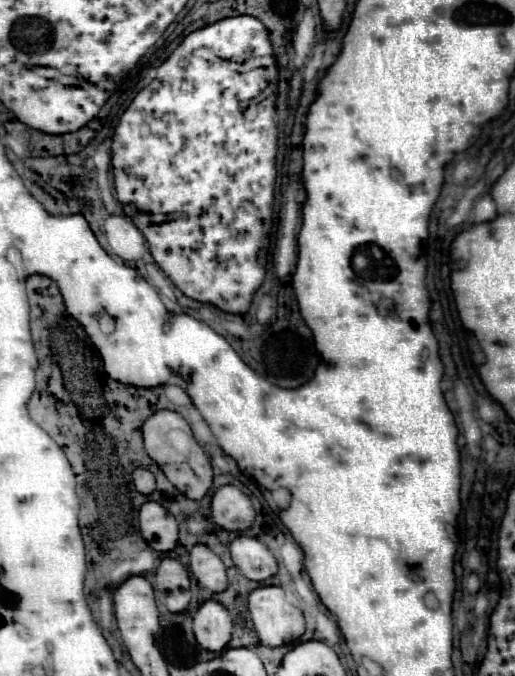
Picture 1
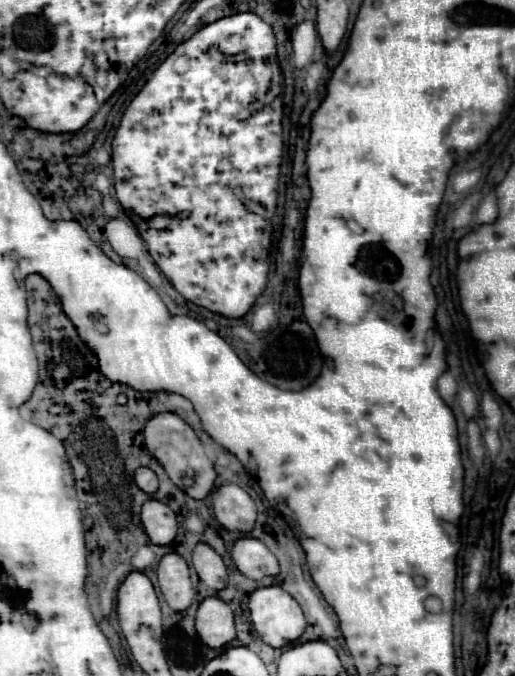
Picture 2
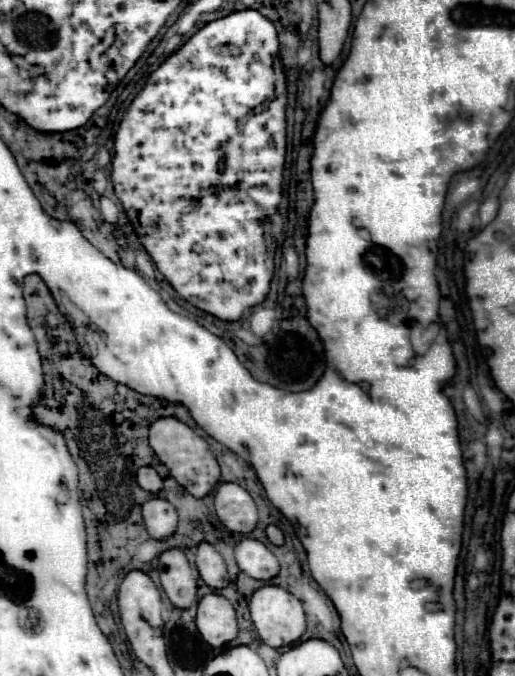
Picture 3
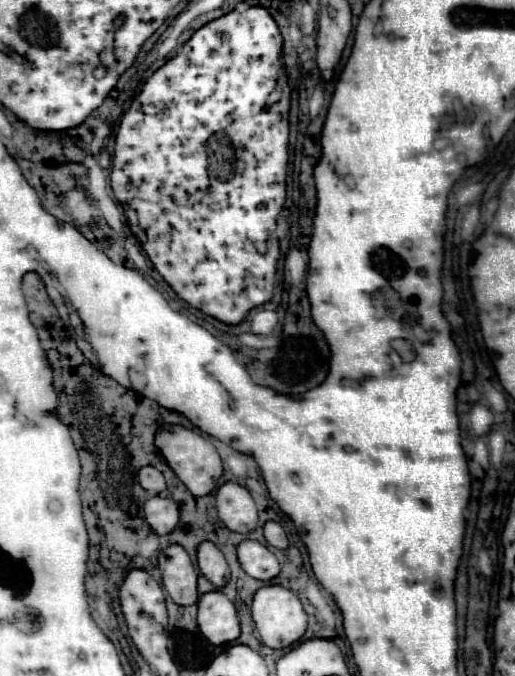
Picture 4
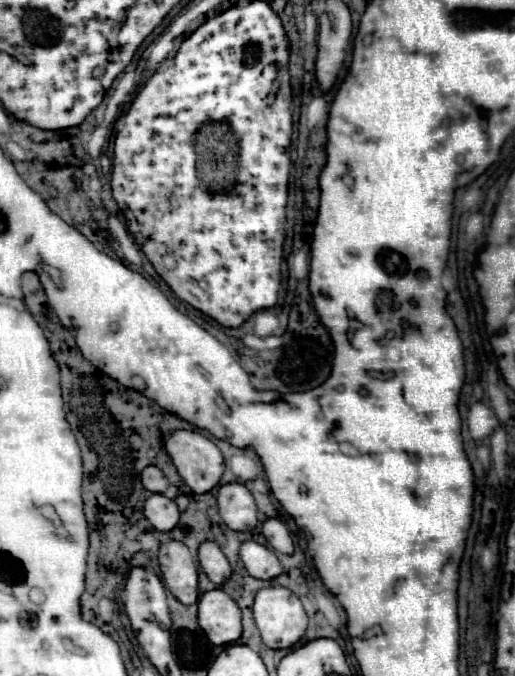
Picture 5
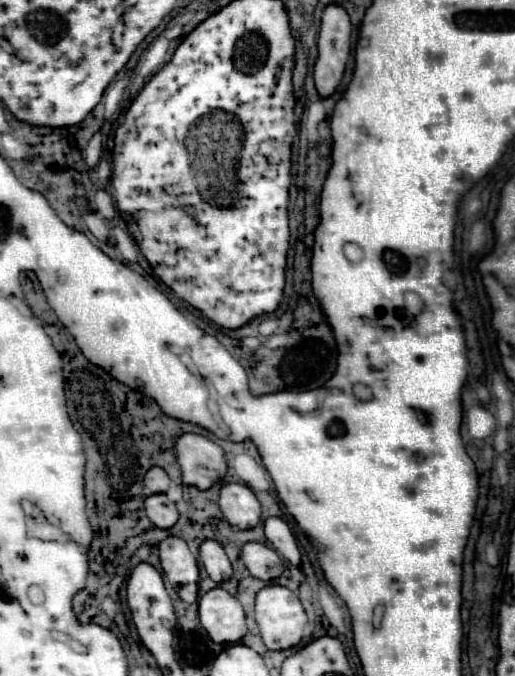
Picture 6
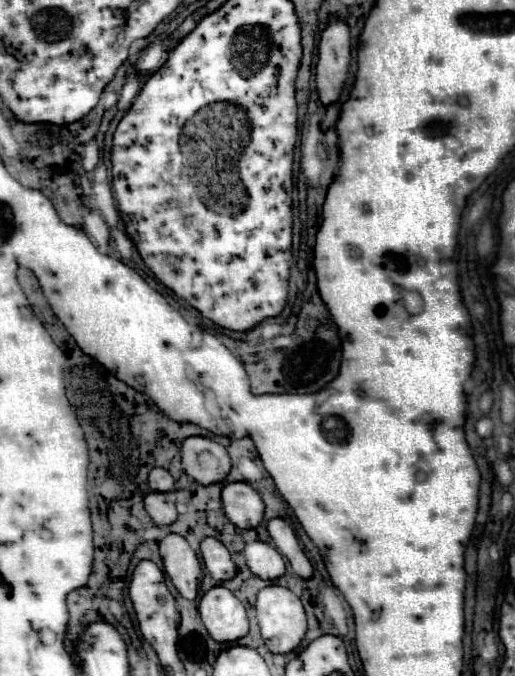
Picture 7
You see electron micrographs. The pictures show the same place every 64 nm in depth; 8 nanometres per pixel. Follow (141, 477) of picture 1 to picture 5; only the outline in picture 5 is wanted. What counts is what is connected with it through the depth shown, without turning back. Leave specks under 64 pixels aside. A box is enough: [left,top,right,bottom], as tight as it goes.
[142,466,168,494]

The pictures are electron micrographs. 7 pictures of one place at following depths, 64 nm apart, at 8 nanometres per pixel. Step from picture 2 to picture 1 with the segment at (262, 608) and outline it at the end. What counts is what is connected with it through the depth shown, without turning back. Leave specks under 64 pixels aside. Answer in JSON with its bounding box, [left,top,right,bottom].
[248,586,304,646]

